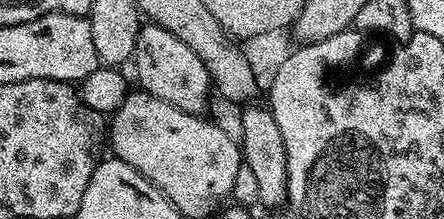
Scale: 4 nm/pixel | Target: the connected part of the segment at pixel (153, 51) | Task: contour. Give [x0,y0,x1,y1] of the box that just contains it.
[130,22,212,116]

